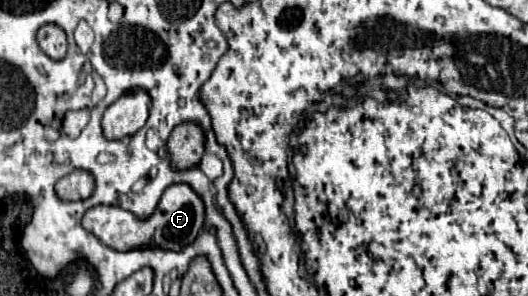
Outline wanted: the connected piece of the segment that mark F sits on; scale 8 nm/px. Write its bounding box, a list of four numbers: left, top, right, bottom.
[82,184,204,252]

